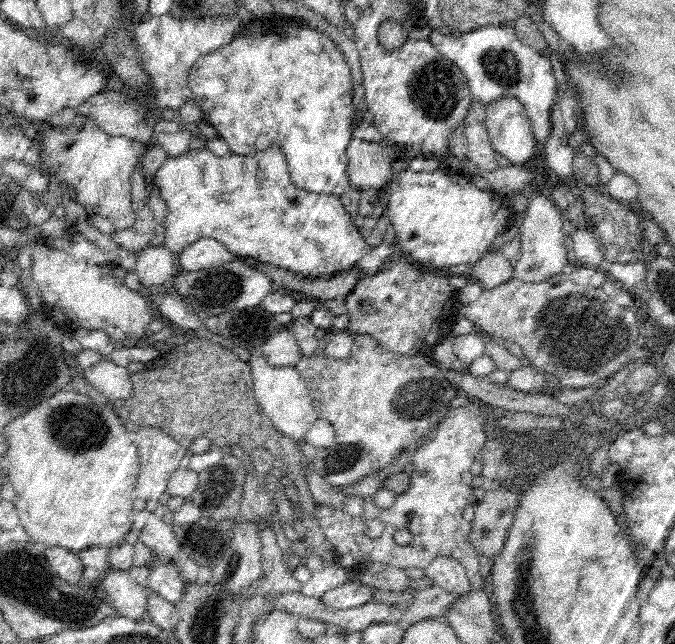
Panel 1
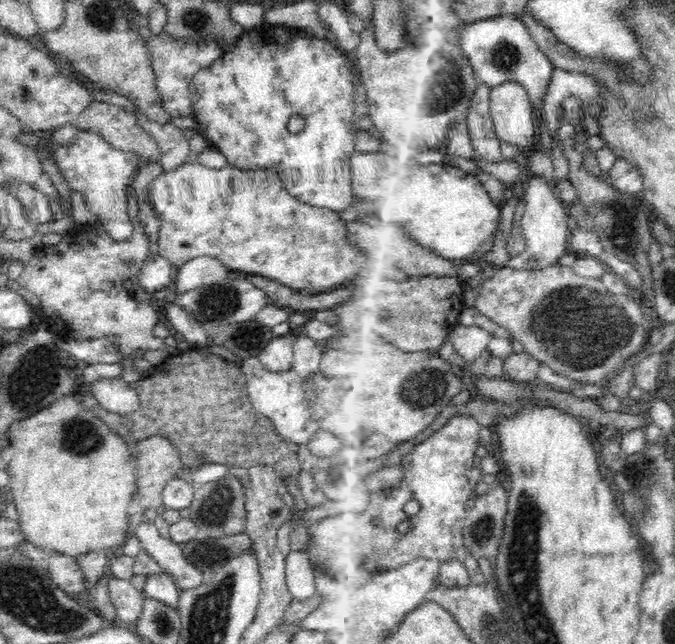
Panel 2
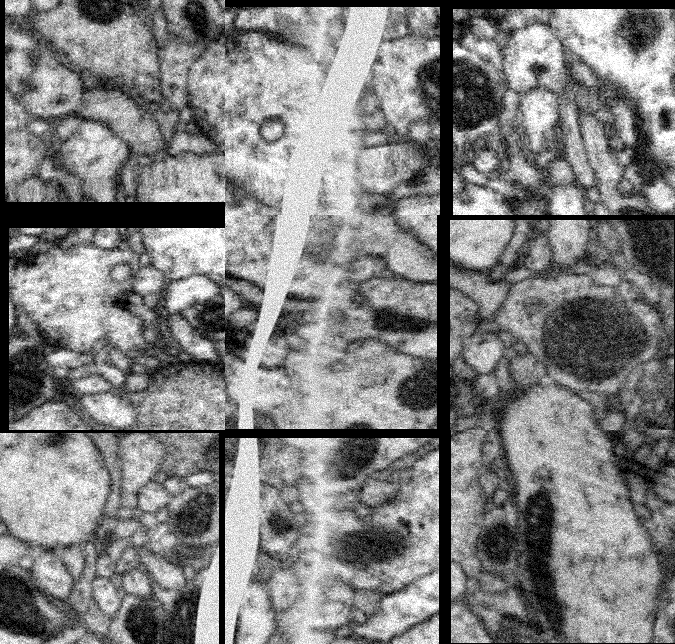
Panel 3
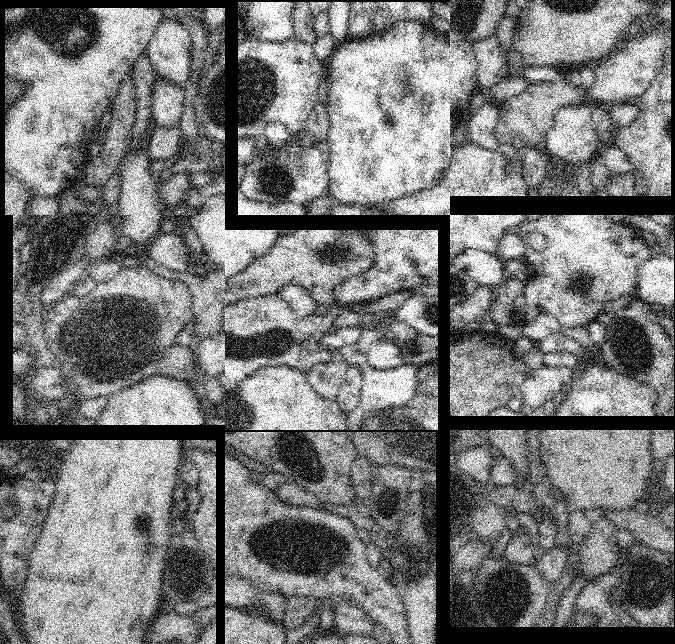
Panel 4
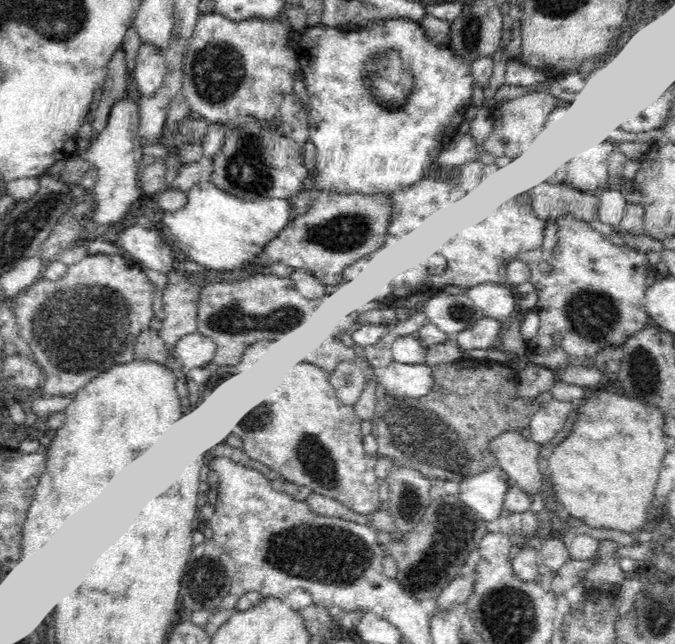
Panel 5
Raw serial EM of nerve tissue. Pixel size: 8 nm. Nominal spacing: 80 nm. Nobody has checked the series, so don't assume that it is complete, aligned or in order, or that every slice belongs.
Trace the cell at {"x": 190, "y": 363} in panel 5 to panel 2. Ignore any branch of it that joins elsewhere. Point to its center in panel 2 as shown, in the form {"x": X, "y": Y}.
{"x": 469, "y": 341}

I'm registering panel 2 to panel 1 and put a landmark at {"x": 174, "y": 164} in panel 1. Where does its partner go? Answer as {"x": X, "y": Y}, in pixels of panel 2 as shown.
{"x": 173, "y": 174}

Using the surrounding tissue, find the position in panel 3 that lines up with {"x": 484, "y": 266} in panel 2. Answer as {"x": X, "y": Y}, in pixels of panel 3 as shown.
{"x": 502, "y": 275}

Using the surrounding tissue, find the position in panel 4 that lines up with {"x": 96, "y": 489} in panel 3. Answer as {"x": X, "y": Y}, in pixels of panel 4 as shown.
{"x": 552, "y": 462}

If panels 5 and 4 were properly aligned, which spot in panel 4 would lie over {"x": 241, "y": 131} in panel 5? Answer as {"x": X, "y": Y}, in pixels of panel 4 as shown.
{"x": 264, "y": 145}

